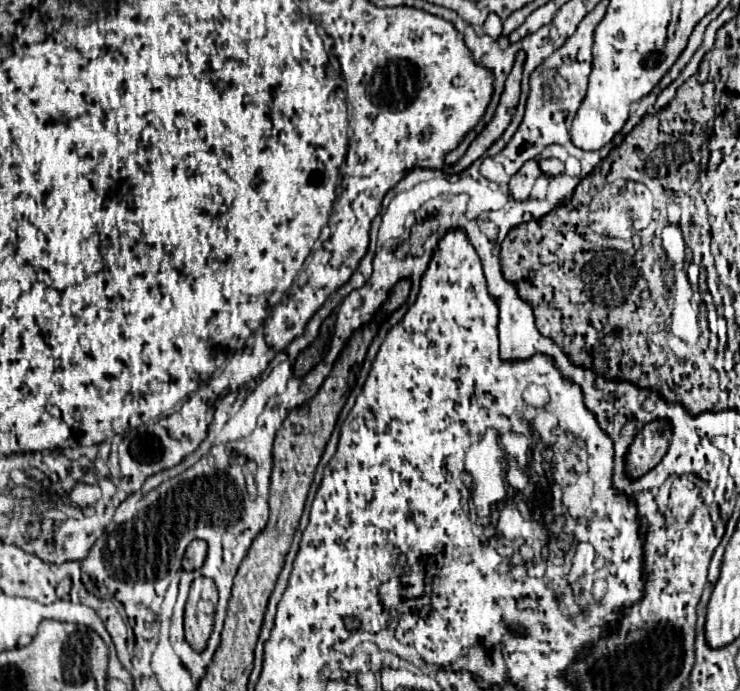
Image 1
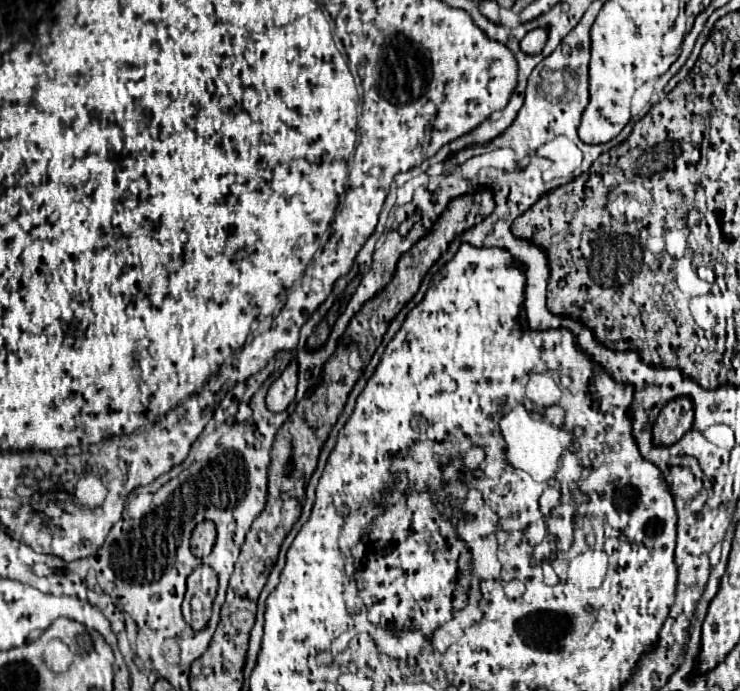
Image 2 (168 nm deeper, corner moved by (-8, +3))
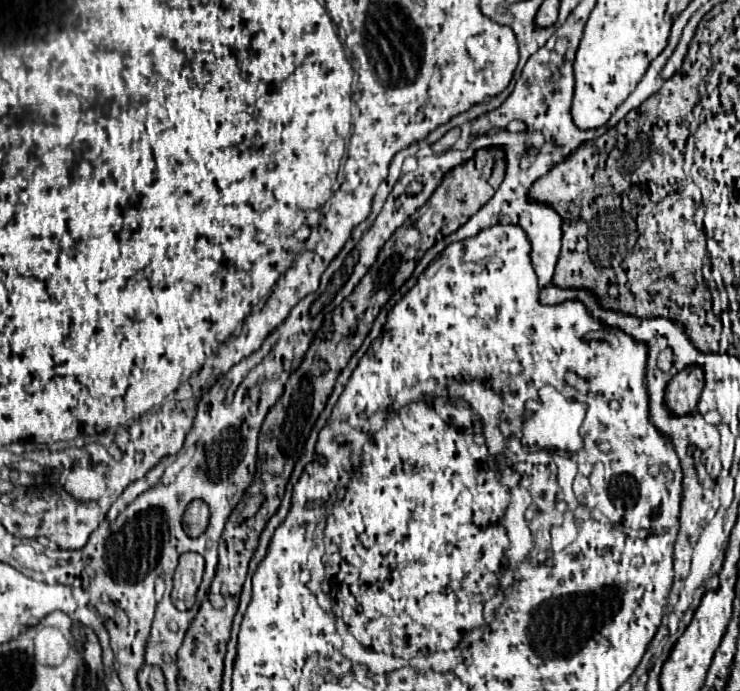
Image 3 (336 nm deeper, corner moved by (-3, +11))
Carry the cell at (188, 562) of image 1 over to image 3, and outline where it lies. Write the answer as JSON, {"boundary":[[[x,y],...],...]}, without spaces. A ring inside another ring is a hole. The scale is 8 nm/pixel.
{"boundary":[[[196,499],[192,501],[186,511],[184,511],[184,519],[182,519],[182,525],[184,525],[184,531],[190,535],[190,537],[198,537],[206,531],[206,525],[210,521],[210,511],[208,511],[208,505],[202,501],[202,499]]]}

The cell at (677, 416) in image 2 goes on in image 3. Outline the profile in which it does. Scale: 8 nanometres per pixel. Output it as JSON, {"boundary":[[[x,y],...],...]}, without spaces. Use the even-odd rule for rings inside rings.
{"boundary":[[[688,365],[672,377],[666,389],[666,405],[672,413],[692,413],[704,389],[704,373],[700,365]]]}

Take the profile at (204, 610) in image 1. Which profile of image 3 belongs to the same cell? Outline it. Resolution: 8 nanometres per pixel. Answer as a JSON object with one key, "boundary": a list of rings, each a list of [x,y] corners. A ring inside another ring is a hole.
{"boundary":[[[182,553],[176,573],[174,573],[174,589],[172,589],[172,603],[176,609],[186,611],[194,605],[198,585],[204,573],[204,557],[198,553]]]}

